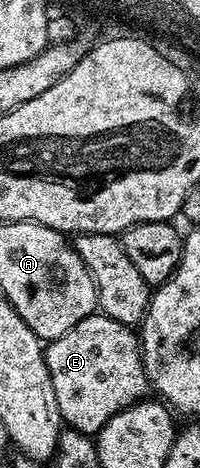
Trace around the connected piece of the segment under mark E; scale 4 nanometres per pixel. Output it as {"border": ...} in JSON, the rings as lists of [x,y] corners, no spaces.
{"border":[[[95,311],[80,319],[72,331],[49,342],[44,352],[52,387],[56,387],[60,415],[63,422],[78,433],[96,435],[112,415],[143,400],[151,392],[135,330],[116,323],[116,319],[102,316],[101,312]]]}

